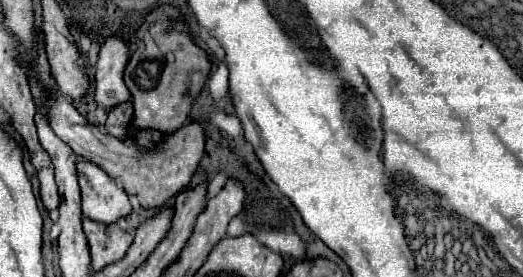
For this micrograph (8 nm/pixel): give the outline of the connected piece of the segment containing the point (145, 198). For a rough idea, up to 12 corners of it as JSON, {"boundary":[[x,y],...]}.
{"boundary":[[31,80],[37,106],[77,156],[141,208],[189,186],[205,146],[187,124],[153,150],[101,134]]}

